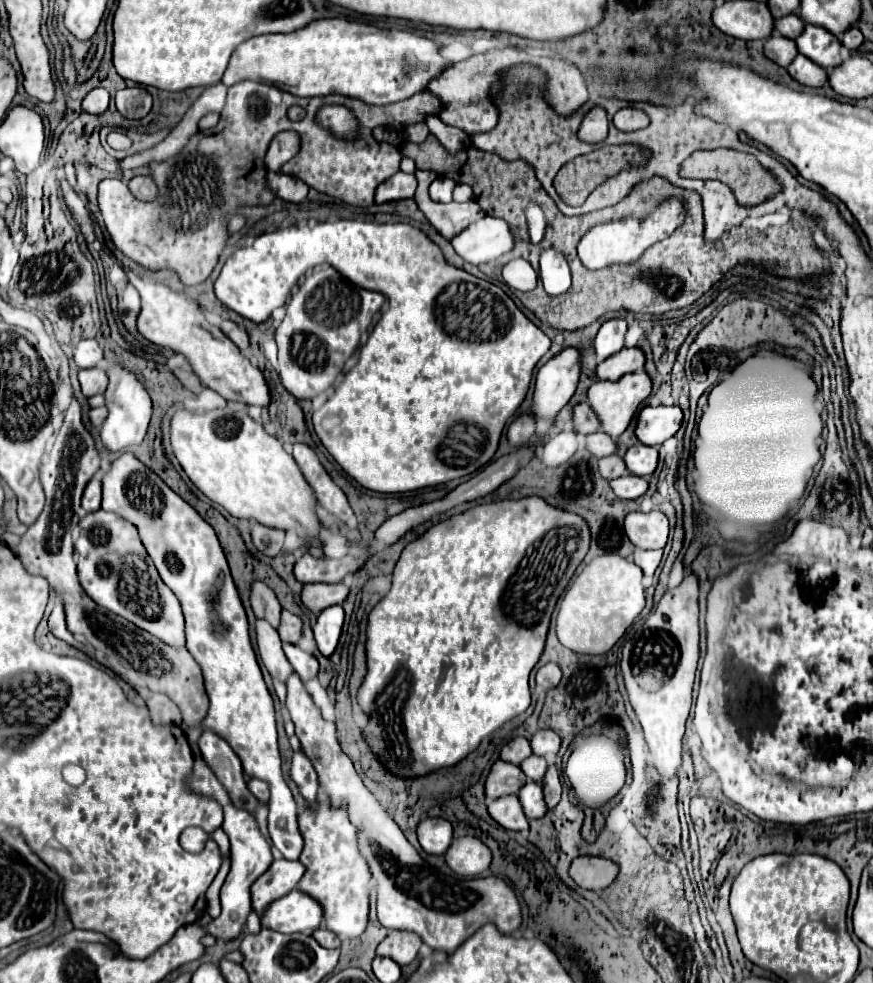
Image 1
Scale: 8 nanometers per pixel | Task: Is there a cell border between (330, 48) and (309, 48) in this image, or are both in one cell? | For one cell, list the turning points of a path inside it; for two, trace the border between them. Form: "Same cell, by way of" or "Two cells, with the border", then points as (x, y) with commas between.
Same cell, by way of (319, 43)

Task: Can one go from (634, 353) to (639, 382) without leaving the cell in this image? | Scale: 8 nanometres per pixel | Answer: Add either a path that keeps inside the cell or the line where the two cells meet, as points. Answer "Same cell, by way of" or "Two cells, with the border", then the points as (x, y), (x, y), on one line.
Two cells, with the border (595, 380), (615, 382), (616, 380), (618, 380), (618, 378), (624, 377), (629, 373), (644, 372)

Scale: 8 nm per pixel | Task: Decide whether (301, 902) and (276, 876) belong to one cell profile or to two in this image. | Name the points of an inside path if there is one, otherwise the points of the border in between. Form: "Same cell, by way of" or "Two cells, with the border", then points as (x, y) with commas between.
Two cells, with the border (261, 918), (263, 918), (267, 907), (273, 901), (285, 897), (285, 895), (298, 888)

